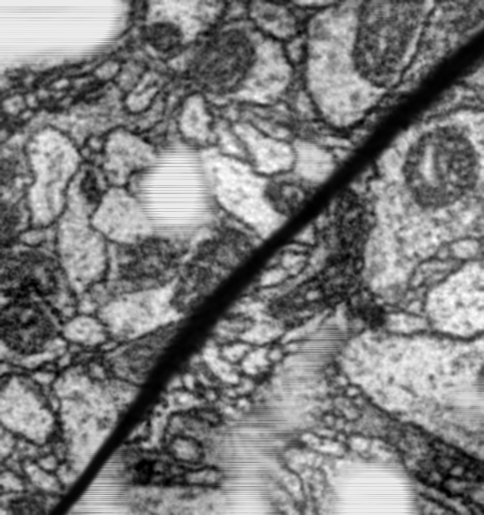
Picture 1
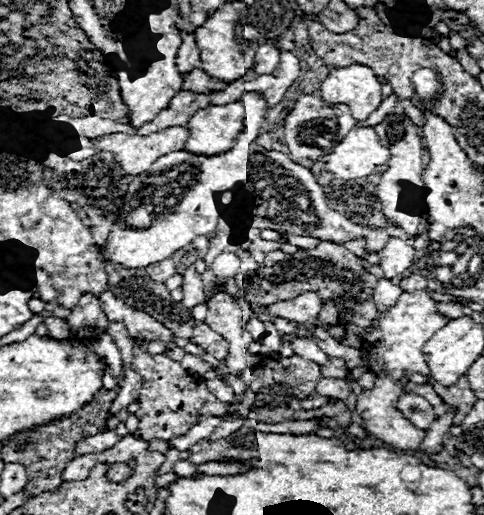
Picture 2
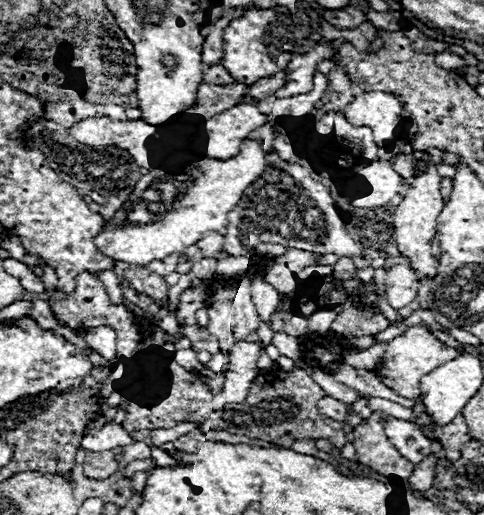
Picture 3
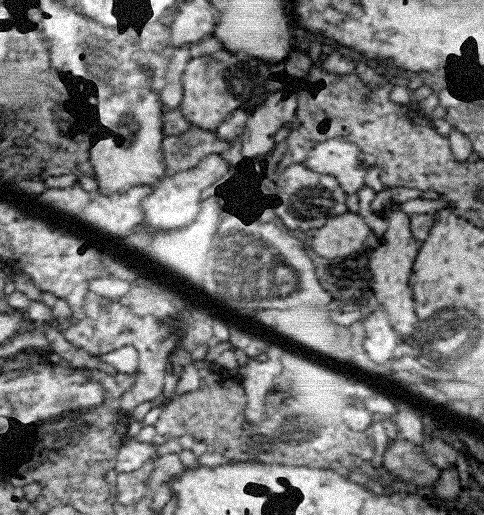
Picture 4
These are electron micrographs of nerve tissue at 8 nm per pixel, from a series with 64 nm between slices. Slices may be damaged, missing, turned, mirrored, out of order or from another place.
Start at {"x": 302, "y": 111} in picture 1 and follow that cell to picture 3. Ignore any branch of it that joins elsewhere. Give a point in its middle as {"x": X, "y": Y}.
{"x": 213, "y": 48}

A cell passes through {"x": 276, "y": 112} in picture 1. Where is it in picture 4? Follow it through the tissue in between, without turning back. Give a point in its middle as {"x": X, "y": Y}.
{"x": 173, "y": 123}

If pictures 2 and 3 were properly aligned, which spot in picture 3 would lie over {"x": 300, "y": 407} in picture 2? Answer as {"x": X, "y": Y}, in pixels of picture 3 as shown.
{"x": 295, "y": 427}

